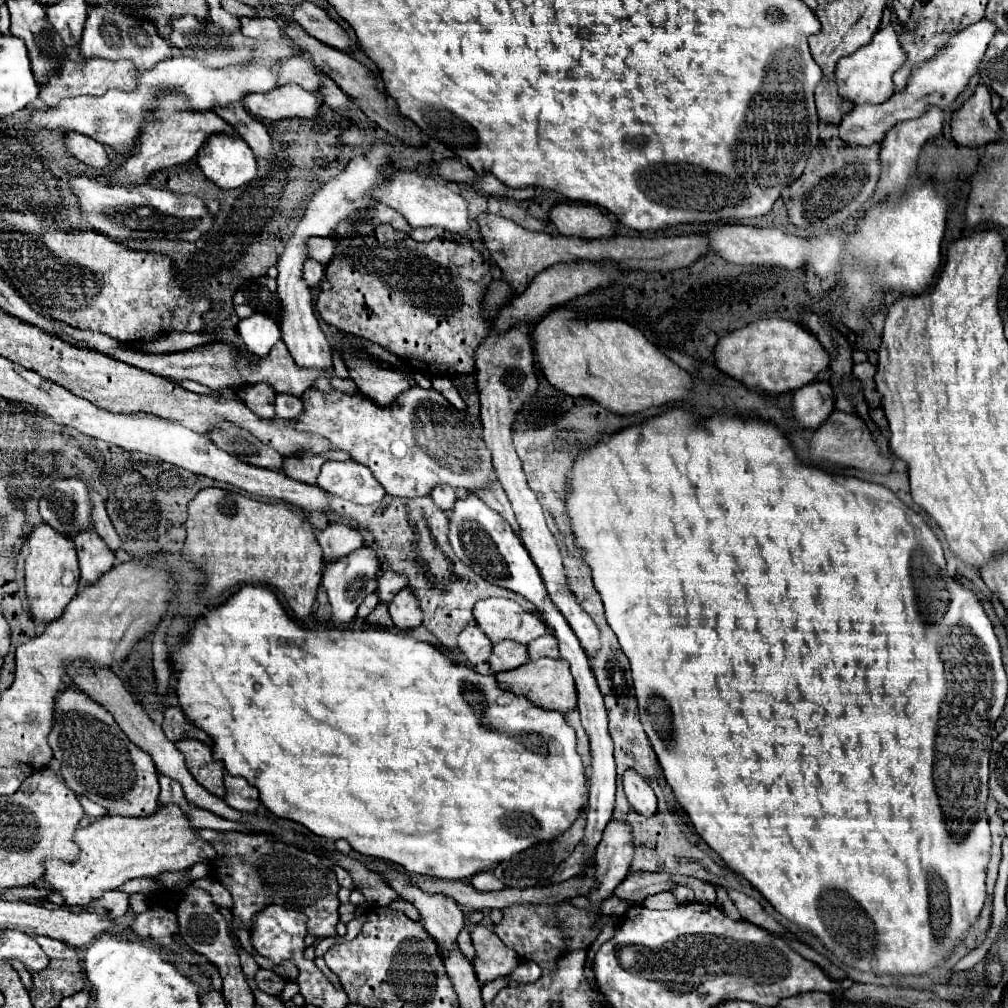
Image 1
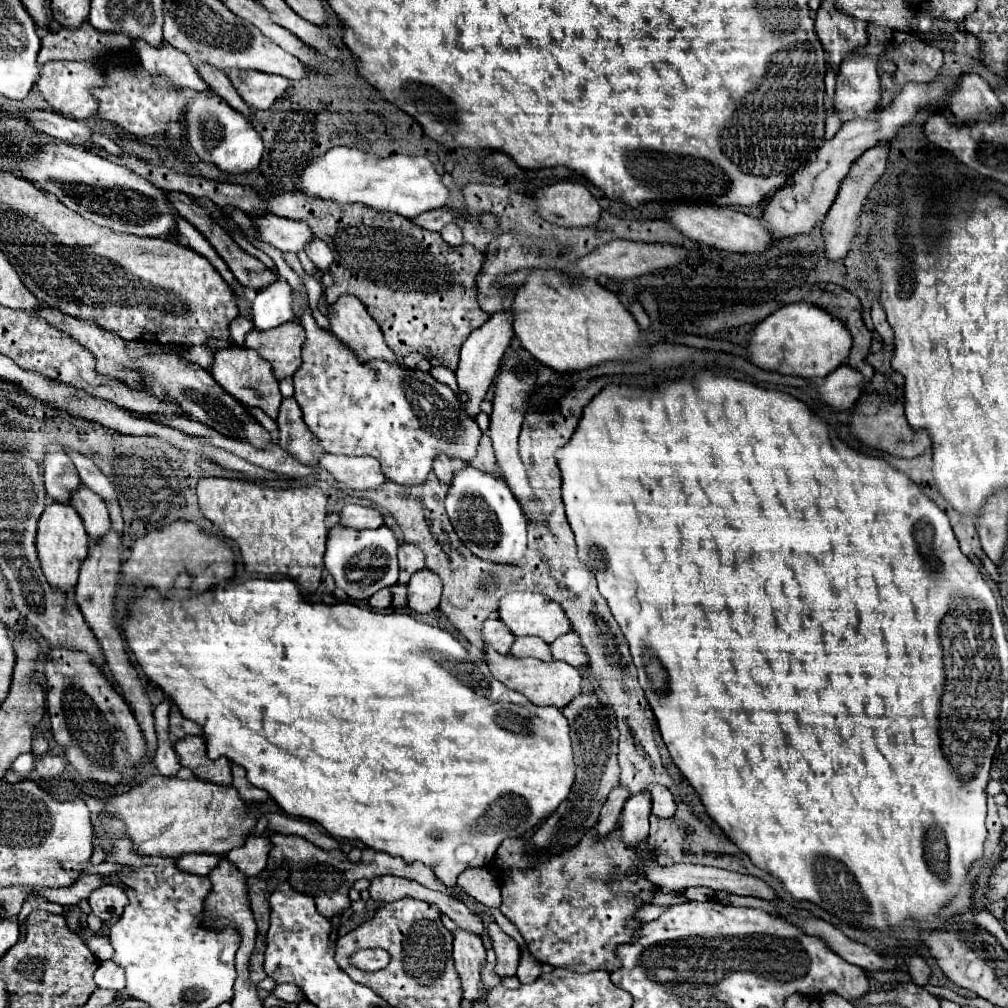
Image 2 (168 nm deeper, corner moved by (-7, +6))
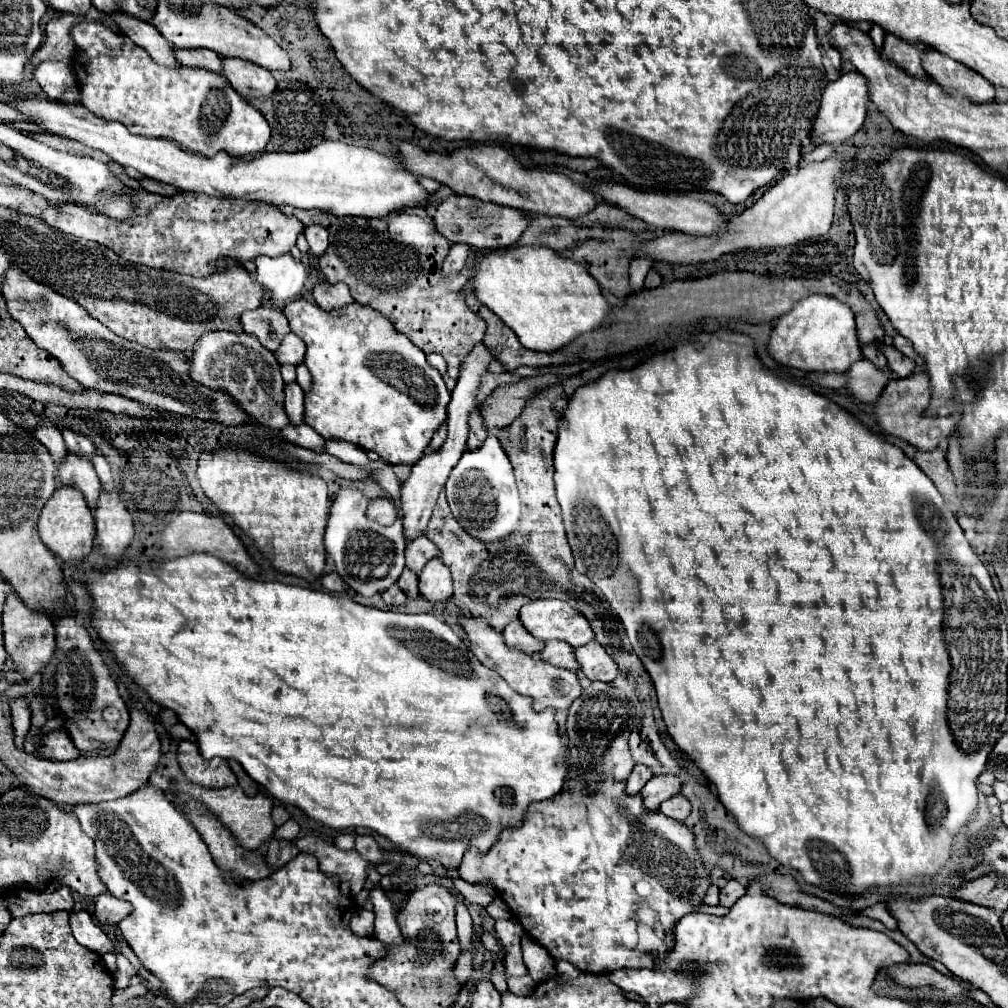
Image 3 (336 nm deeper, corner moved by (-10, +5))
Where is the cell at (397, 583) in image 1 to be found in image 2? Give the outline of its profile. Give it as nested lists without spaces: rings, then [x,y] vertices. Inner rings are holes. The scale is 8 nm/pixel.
[[[412,543],[400,545],[398,561],[400,561],[400,579],[398,579],[400,585],[408,585],[412,573],[416,573],[418,569],[426,567],[424,551],[418,545],[412,545]]]

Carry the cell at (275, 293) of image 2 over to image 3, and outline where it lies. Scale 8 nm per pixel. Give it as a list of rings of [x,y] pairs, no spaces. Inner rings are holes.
[[[283,254],[277,258],[259,256],[255,258],[257,264],[257,282],[265,286],[269,300],[283,308],[285,304],[293,302],[307,278],[305,266],[301,262],[295,262],[291,254]]]

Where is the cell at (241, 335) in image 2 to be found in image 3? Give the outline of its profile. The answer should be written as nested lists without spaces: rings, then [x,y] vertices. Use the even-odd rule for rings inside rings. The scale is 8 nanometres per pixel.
[[[261,306],[249,310],[241,316],[241,326],[245,334],[253,334],[267,350],[277,350],[281,340],[291,332],[285,314],[279,308]]]

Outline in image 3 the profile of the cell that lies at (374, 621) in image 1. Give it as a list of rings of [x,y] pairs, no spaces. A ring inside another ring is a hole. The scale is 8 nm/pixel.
[[[407,568],[403,570],[401,578],[397,580],[397,586],[405,592],[405,596],[409,600],[415,600],[419,596],[419,590],[417,590],[417,574],[411,572],[411,570],[407,570]]]

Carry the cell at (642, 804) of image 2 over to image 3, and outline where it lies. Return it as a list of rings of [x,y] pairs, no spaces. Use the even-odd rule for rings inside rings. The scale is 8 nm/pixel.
[[[653,776],[643,788],[641,788],[641,798],[643,798],[643,806],[649,812],[655,812],[659,808],[659,804],[677,794],[681,788],[681,780],[675,776]]]

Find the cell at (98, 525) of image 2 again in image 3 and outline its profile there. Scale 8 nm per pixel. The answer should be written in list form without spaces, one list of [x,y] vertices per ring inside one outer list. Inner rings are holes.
[[[67,454],[65,462],[59,466],[59,478],[63,486],[79,488],[87,506],[95,510],[101,496],[101,482],[91,462],[85,462],[83,458],[77,458],[75,454]]]

